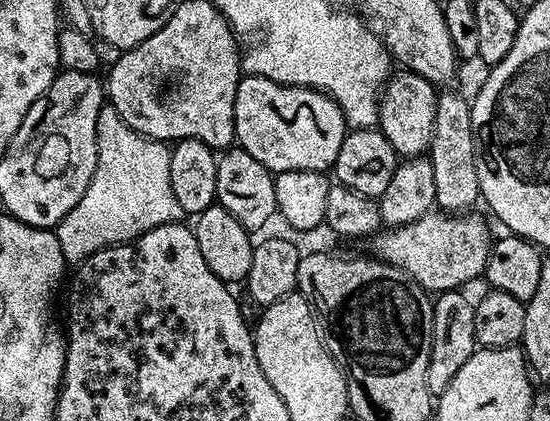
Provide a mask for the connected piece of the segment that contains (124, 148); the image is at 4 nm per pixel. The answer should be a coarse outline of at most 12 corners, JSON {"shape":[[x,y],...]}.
{"shape":[[113,106],[96,174],[57,226],[77,266],[184,213],[170,148]]}

